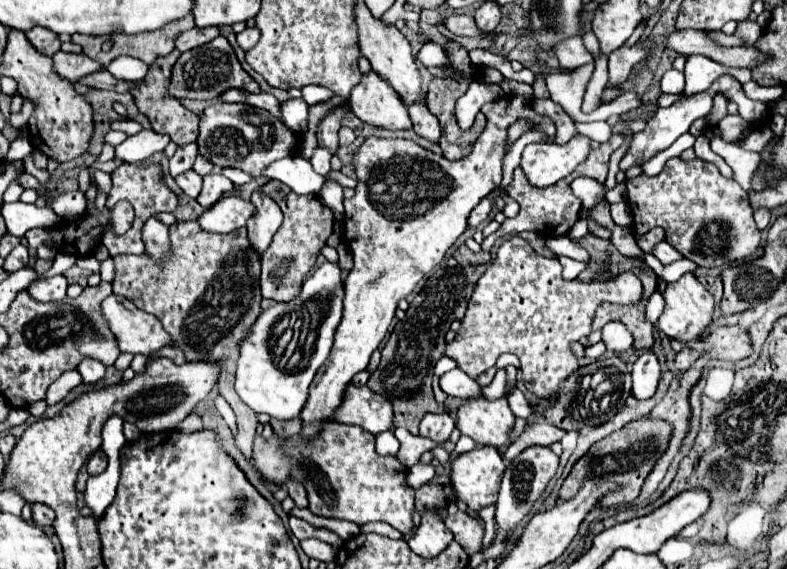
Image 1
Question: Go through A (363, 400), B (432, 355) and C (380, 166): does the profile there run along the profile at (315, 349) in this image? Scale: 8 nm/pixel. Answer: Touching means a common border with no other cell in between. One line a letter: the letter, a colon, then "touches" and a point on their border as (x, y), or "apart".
A: apart
B: apart
C: touches (331, 347)

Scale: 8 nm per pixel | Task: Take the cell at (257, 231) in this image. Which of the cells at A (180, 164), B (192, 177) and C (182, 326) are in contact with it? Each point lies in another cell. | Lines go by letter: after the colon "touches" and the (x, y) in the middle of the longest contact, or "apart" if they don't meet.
A: apart
B: apart
C: touches (250, 244)

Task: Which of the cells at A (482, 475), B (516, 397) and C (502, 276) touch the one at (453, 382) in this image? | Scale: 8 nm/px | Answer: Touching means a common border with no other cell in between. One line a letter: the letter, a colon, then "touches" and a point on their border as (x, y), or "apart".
A: apart
B: apart
C: touches (466, 372)

